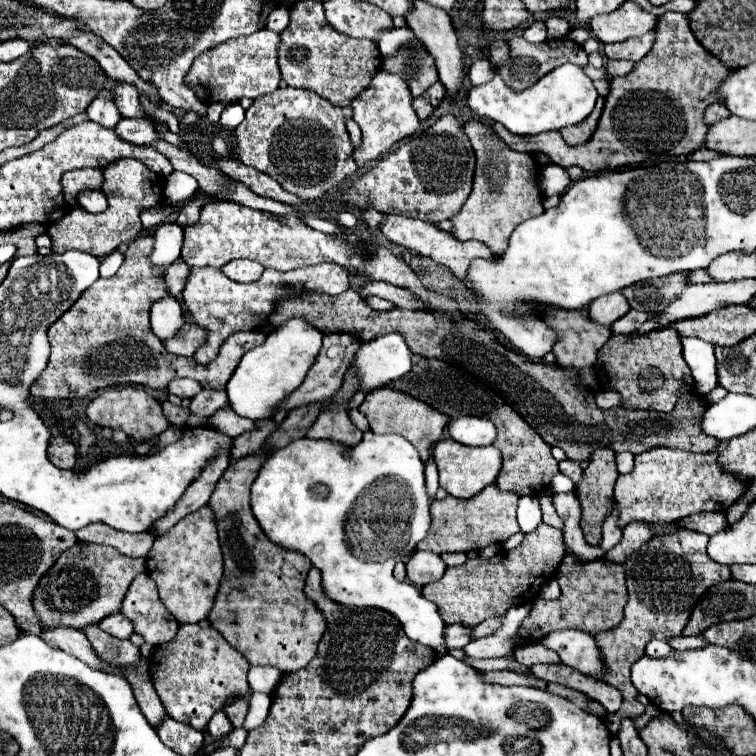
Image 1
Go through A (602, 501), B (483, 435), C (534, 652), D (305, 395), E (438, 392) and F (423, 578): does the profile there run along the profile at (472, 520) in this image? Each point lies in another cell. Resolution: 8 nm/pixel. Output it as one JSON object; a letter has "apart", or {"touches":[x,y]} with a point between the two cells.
{"A":"apart","B":"apart","C":"apart","D":"apart","E":{"touches":[508,490]},"F":{"touches":[428,551]}}

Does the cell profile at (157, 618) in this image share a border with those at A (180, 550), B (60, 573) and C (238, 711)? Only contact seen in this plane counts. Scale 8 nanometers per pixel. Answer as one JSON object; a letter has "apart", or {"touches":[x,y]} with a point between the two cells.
{"A":{"touches":[160,598]},"B":{"touches":[128,588]},"C":"apart"}

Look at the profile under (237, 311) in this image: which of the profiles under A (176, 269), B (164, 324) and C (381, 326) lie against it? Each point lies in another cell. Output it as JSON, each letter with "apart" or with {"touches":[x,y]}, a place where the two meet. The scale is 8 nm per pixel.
{"A":{"touches":[186,282]},"B":{"touches":[183,305]},"C":{"touches":[303,292]}}

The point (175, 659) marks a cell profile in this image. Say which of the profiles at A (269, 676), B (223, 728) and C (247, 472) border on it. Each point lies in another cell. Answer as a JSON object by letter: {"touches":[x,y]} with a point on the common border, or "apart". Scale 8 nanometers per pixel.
{"A":{"touches":[247,679]},"B":{"touches":[211,717]},"C":{"touches":[231,645]}}

